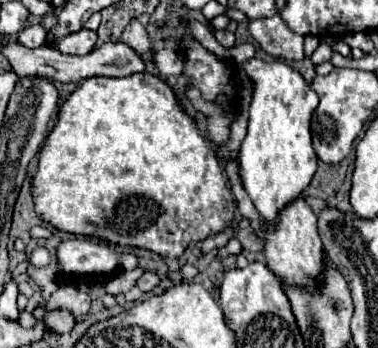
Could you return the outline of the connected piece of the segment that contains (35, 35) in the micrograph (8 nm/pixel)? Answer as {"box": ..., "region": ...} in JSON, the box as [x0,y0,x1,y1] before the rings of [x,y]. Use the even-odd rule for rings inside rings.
{"box":[18,24,46,48],"region":[[[32,24],[32,26],[26,26],[20,34],[18,34],[18,42],[28,46],[28,48],[38,48],[44,44],[44,38],[46,38],[46,28],[42,24]]]}

